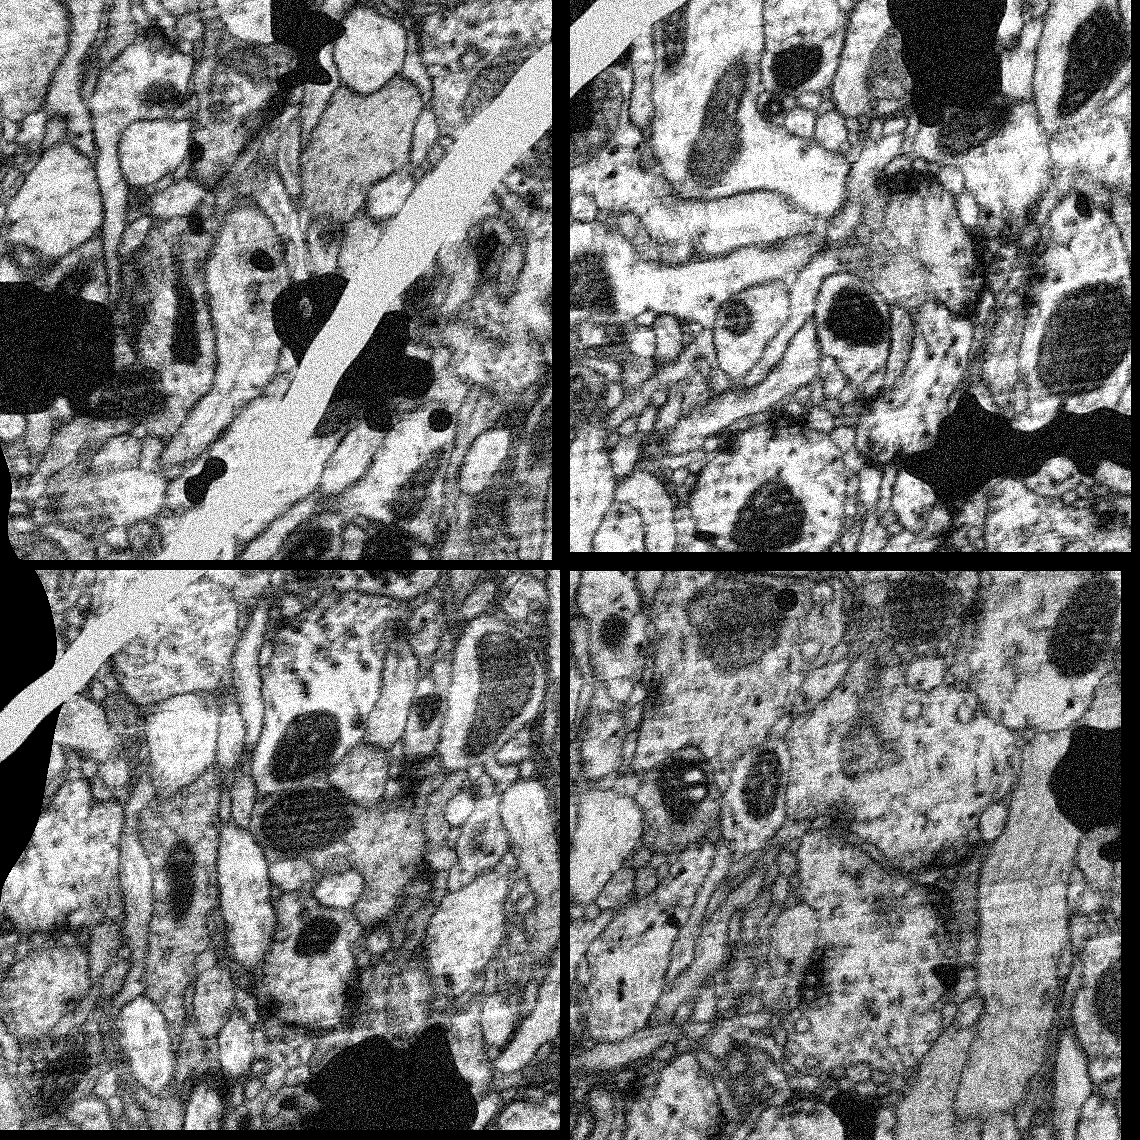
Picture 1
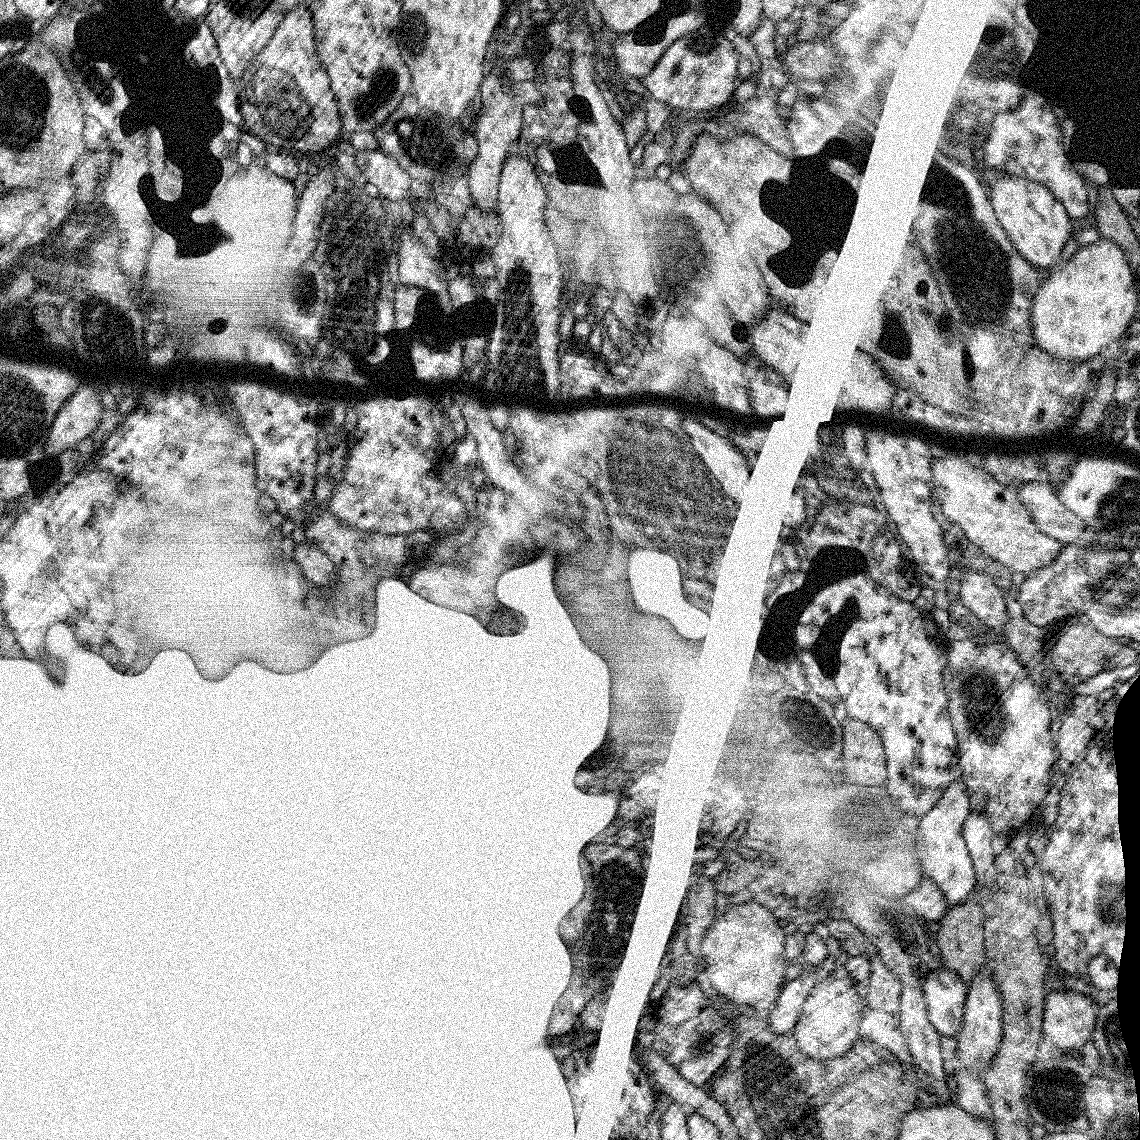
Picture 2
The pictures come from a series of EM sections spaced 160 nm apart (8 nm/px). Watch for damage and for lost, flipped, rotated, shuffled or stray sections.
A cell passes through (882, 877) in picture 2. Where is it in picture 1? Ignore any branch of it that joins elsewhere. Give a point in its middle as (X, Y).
(339, 891)

